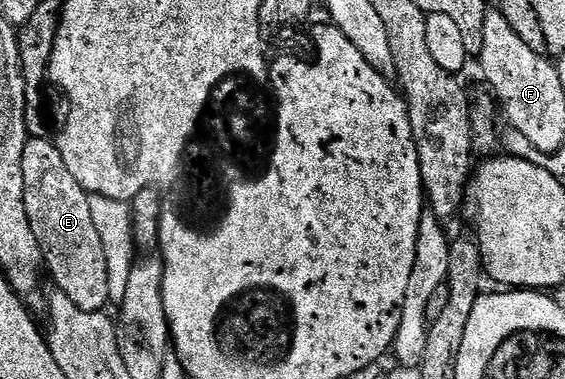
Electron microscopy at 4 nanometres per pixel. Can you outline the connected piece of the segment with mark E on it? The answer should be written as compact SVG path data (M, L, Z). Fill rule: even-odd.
M29 138L23 148L23 200L35 240L39 240L44 269L53 277L58 291L83 312L101 312L110 305L108 264L95 219L91 217L89 195L71 176L56 141Z

